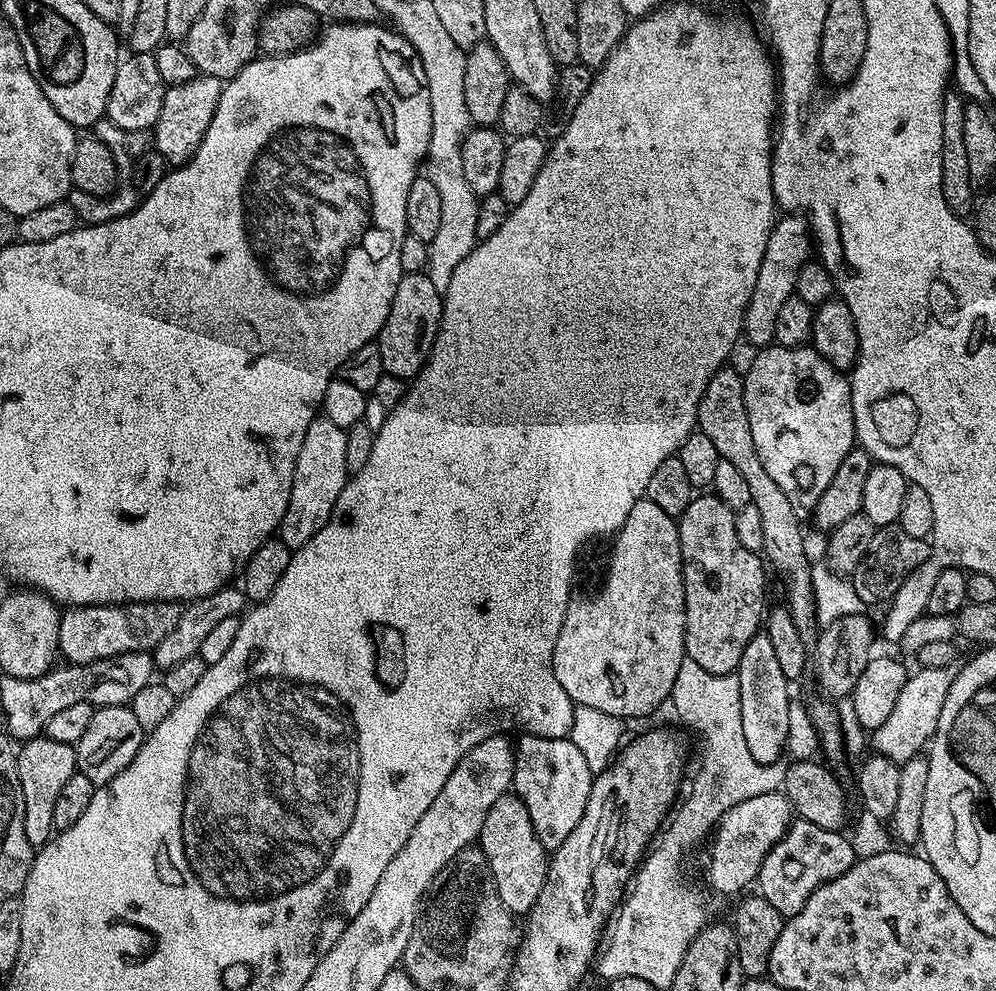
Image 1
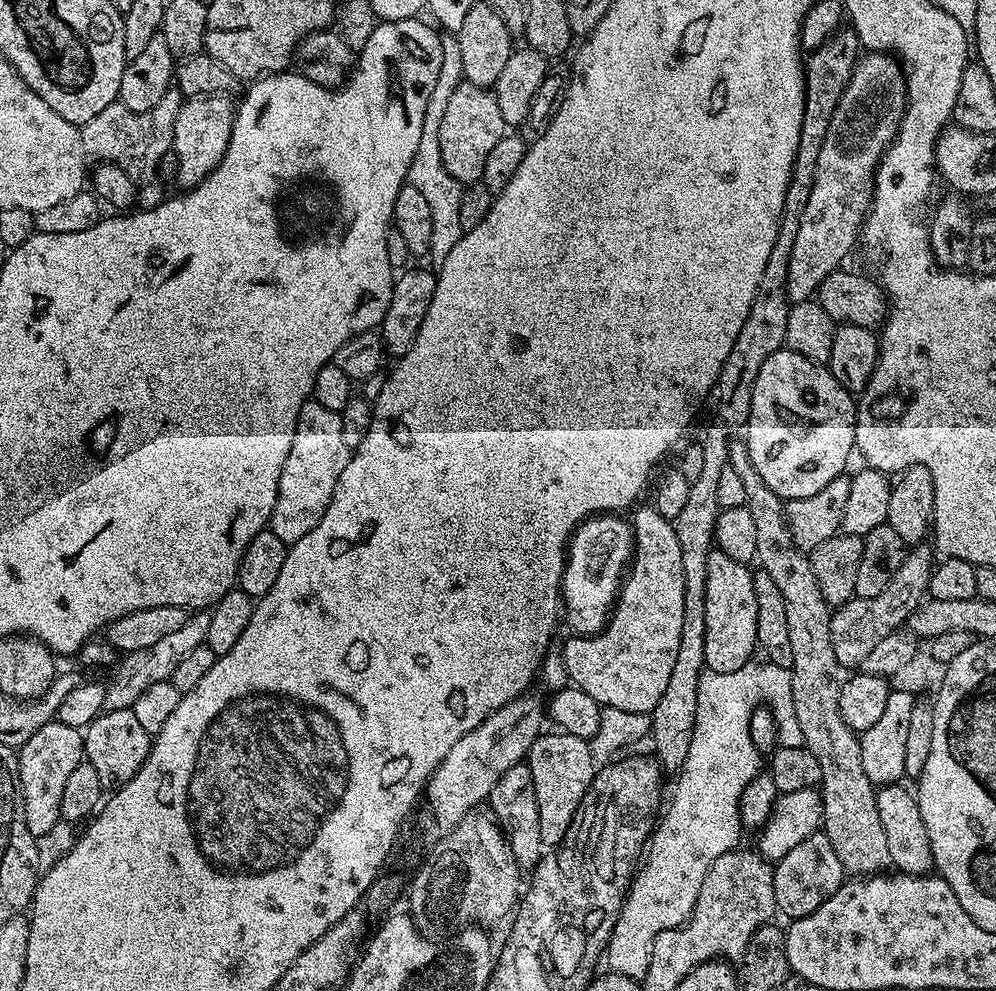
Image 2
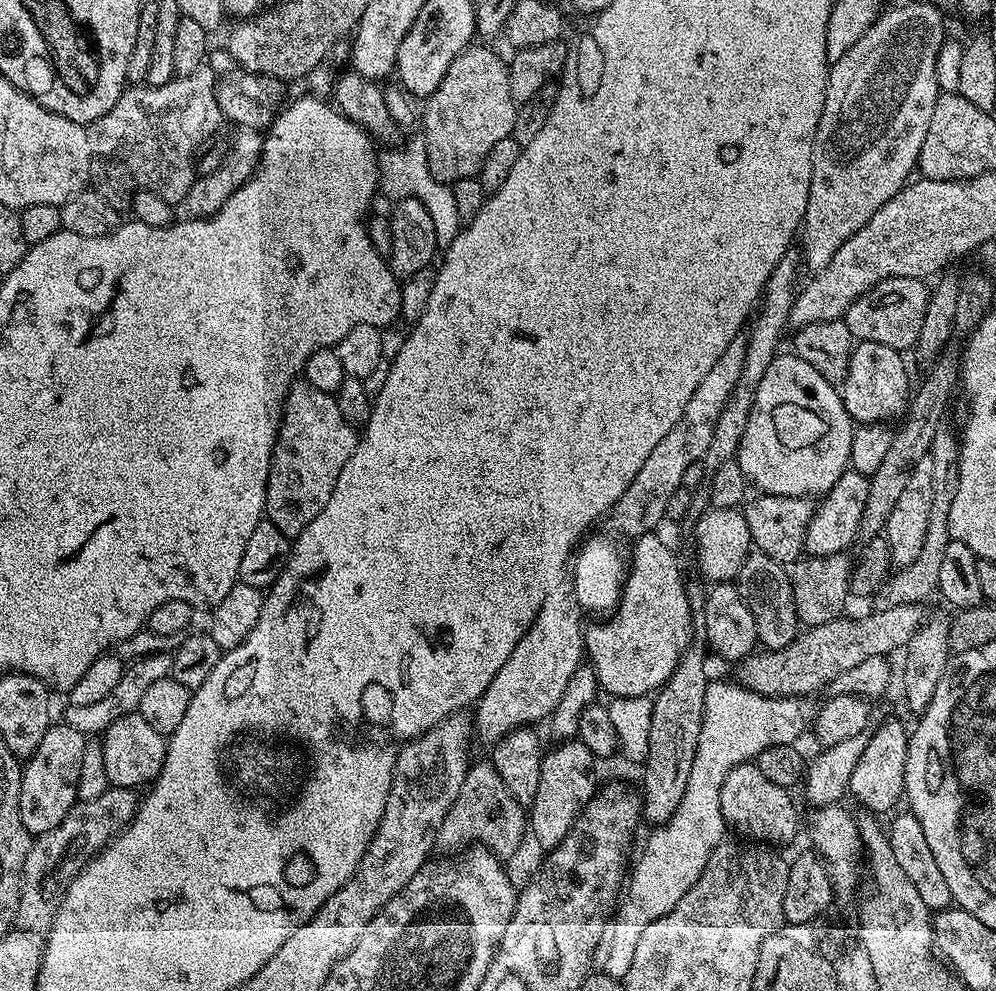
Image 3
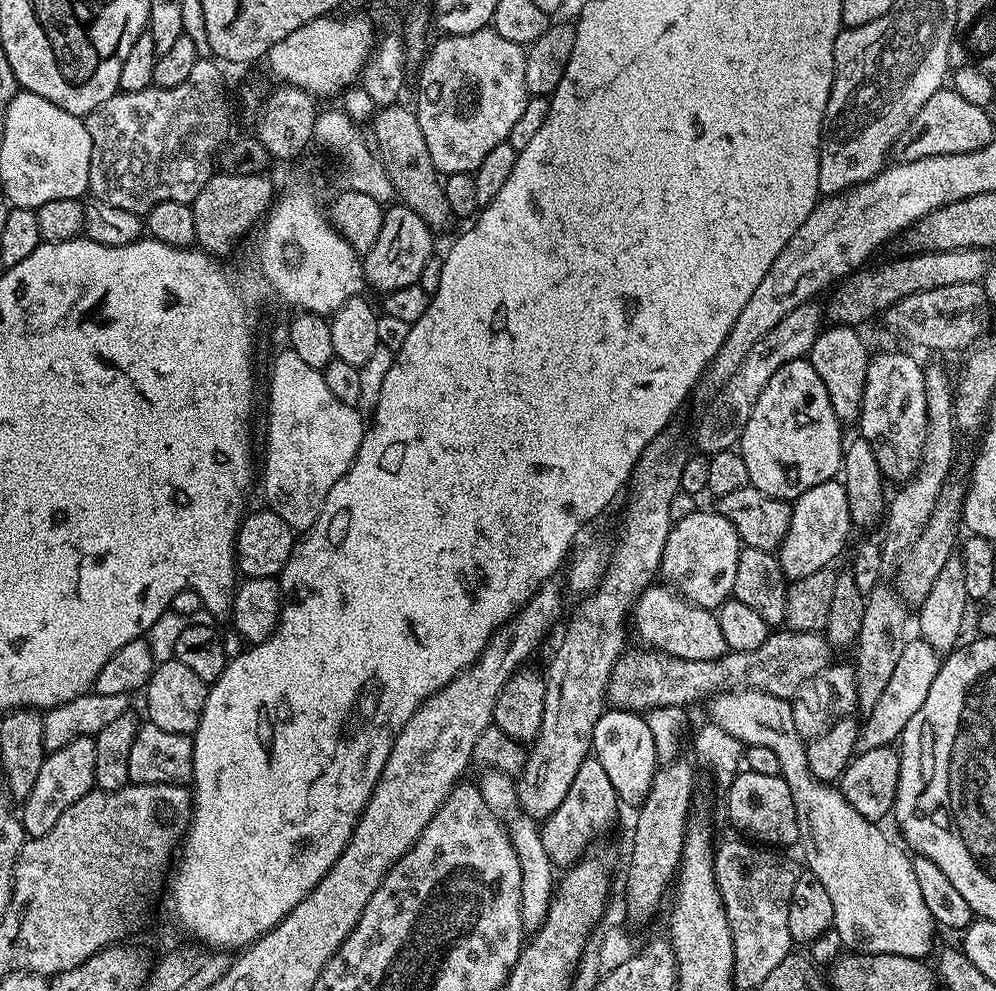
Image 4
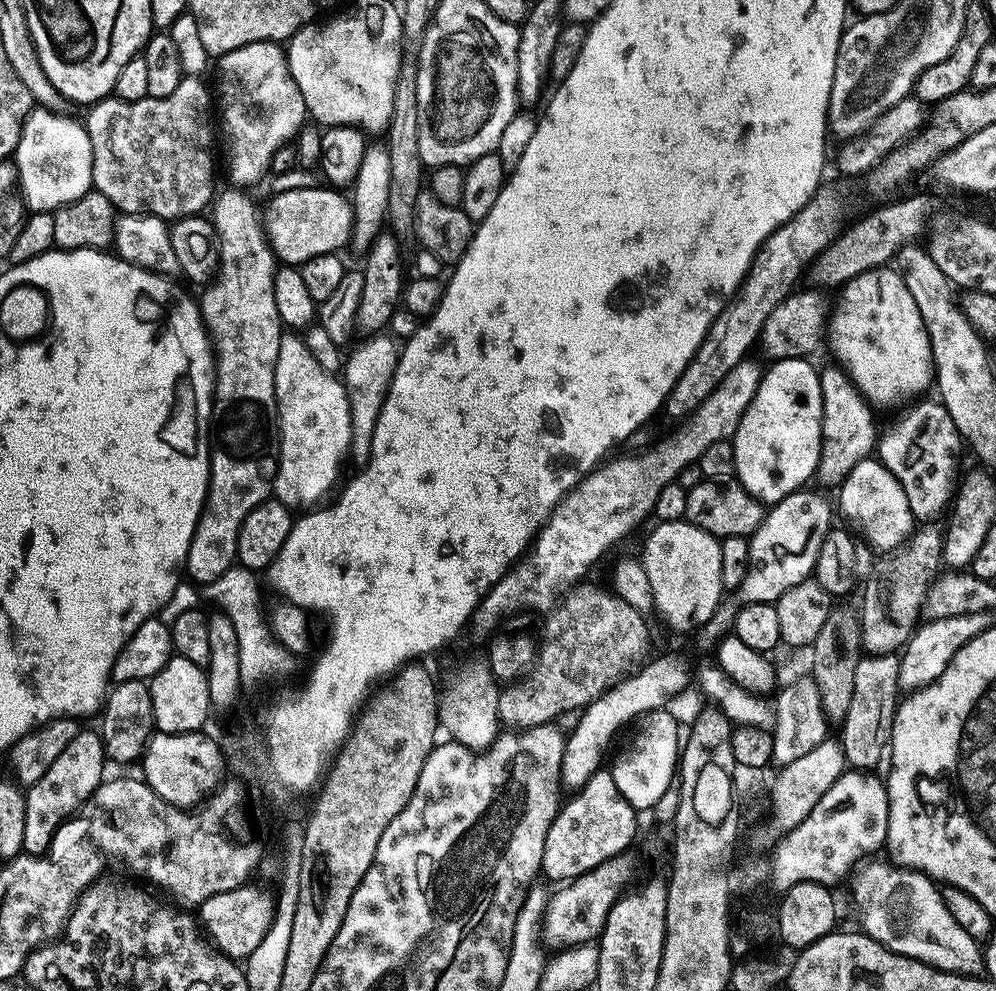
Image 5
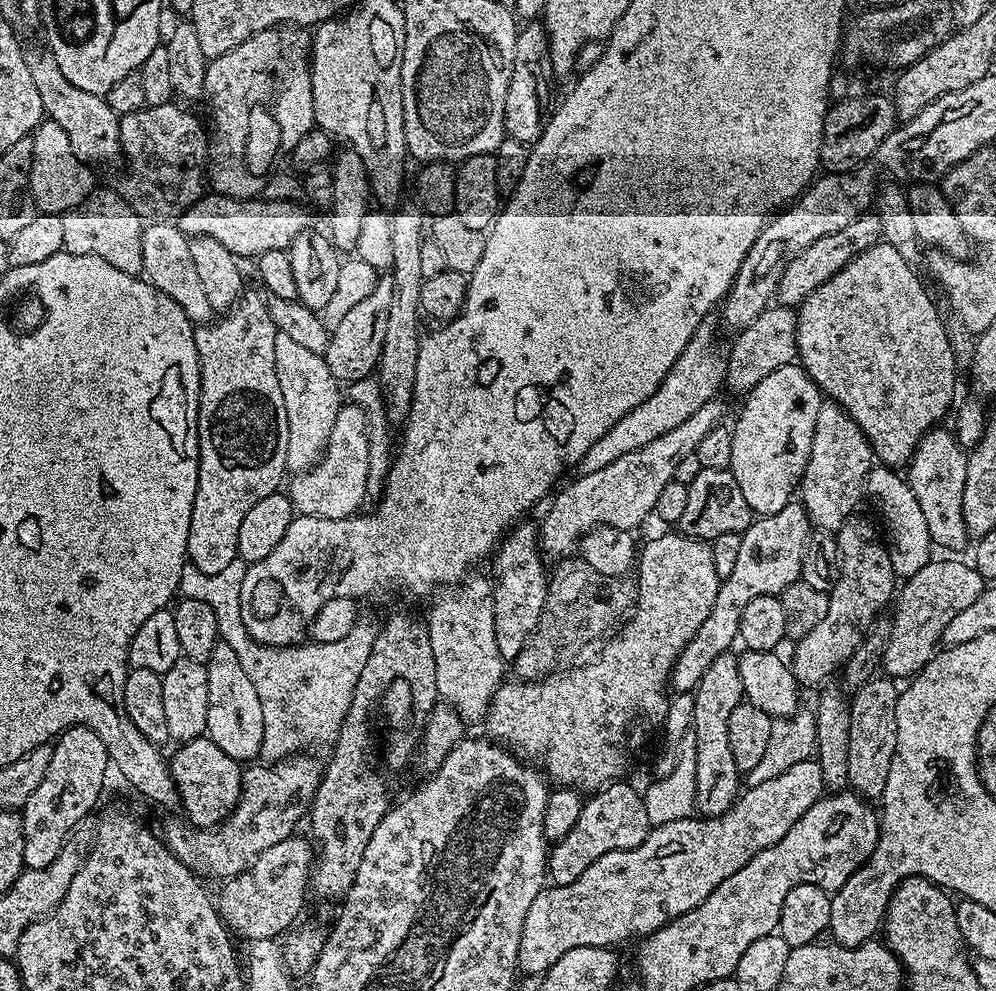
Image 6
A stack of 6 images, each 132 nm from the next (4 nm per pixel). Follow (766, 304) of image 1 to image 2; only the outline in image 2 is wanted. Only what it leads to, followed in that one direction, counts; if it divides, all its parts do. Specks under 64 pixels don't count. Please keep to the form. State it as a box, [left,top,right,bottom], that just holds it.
[786,51,906,302]

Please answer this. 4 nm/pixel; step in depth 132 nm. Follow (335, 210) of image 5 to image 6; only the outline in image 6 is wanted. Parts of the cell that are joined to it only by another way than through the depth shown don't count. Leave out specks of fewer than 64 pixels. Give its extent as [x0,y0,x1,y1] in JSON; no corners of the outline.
[174,191,309,258]

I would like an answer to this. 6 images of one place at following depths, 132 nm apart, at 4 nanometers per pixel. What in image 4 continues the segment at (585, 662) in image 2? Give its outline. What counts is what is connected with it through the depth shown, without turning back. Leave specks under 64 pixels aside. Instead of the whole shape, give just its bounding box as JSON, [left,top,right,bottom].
[630,582,728,660]

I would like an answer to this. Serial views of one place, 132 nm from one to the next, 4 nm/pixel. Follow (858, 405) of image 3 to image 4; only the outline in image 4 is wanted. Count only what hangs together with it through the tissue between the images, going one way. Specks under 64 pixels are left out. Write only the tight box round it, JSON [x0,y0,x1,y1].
[859,352,928,482]

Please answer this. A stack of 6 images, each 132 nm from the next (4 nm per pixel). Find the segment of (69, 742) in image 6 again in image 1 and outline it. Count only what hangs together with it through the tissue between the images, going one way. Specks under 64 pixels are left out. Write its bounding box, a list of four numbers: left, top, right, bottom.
[16,734,78,846]

